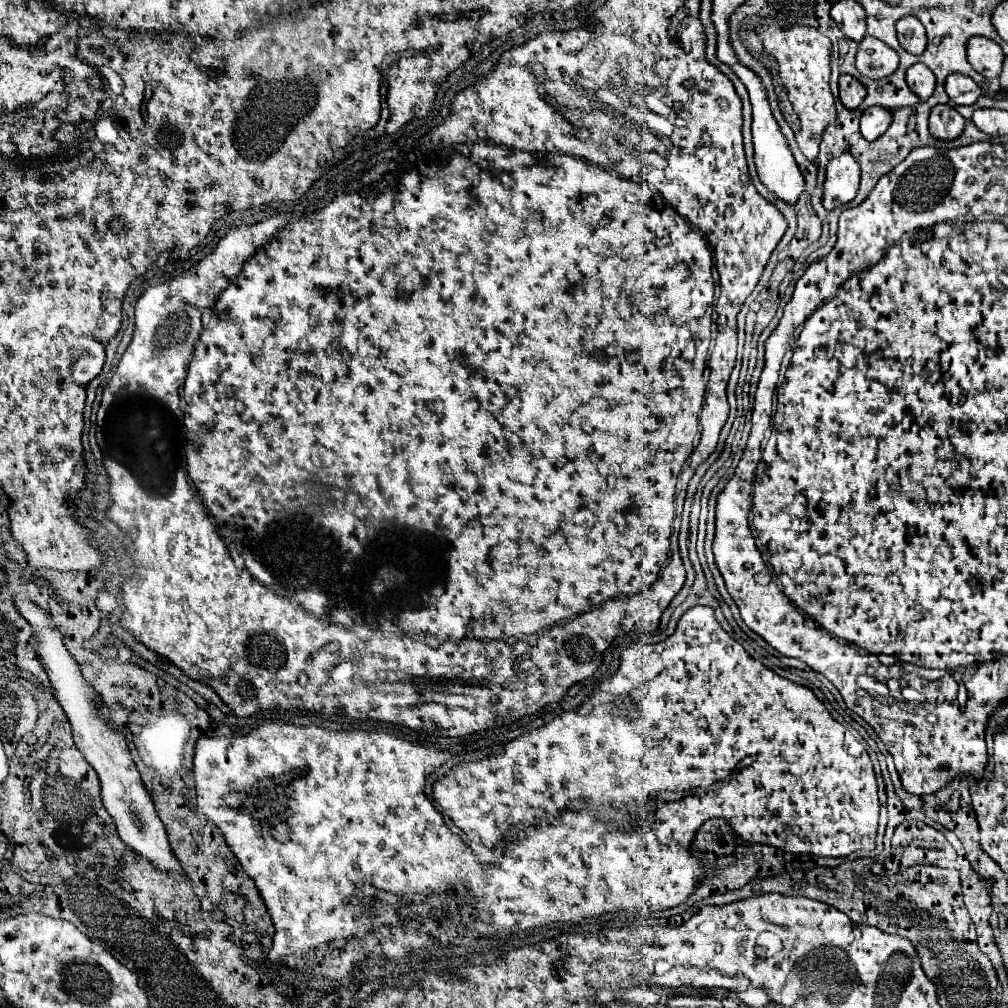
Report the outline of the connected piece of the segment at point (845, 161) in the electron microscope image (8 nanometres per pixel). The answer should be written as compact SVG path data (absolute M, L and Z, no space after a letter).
M842 152L838 158L832 158L826 172L824 182L824 198L822 204L826 210L834 210L838 206L848 204L860 184L860 166L852 152Z

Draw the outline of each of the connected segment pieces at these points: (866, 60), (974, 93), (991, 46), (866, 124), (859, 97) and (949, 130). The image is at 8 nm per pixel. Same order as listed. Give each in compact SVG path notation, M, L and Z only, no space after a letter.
M864 36L864 40L858 44L856 66L864 76L884 78L898 68L898 54L874 36Z
M950 74L946 78L946 92L948 92L952 104L964 104L964 106L974 104L978 100L978 96L982 94L980 86L964 74Z
M972 36L966 44L966 50L968 50L968 62L972 64L972 68L980 72L986 80L1000 76L1004 54L994 40L984 36Z
M872 106L868 110L864 110L862 120L860 120L860 132L866 140L876 140L880 138L888 126L892 122L892 112L886 110L884 106Z
M850 74L840 76L840 100L848 110L854 110L866 98L866 88Z
M936 104L930 112L930 134L938 140L954 140L964 130L964 118L950 104Z

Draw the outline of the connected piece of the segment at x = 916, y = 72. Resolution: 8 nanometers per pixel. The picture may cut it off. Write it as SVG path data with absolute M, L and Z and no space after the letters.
M918 62L918 64L912 64L908 70L906 70L906 82L910 86L910 90L920 98L920 100L928 100L934 92L934 86L936 86L936 78L932 74L932 70Z

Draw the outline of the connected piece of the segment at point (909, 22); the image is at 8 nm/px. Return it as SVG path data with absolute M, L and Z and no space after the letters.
M904 16L896 22L896 32L902 48L920 56L926 50L926 30L916 16Z

